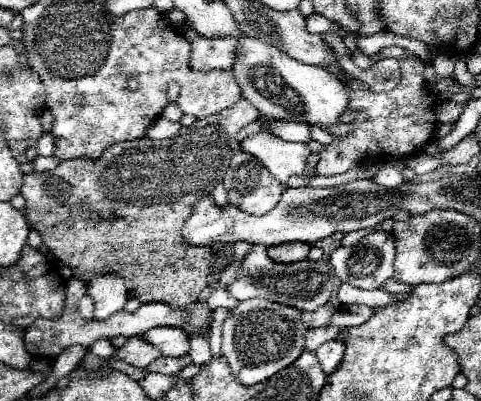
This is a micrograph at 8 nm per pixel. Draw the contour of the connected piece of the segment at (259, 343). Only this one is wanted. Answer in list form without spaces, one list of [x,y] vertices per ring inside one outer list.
[[[253,298],[239,302],[233,316],[223,322],[223,356],[239,384],[259,384],[279,370],[293,364],[303,352],[303,332],[307,326],[299,320],[299,312],[291,306],[269,302],[265,298]]]

